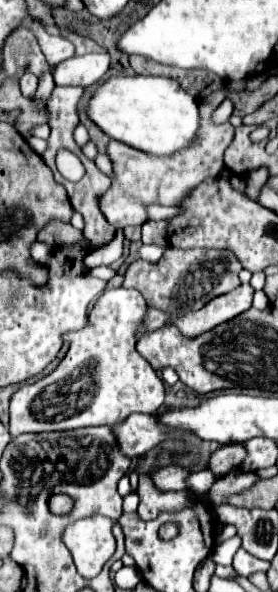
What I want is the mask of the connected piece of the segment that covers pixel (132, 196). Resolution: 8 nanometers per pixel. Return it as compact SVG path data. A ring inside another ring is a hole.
M217 91L201 101L199 139L183 153L177 153L171 157L155 157L155 155L137 151L125 143L119 143L113 139L109 141L107 155L113 165L113 183L103 195L99 195L99 209L115 229L123 229L127 225L135 225L135 227L143 225L147 221L149 205L179 205L205 179L219 175L219 171L225 167L223 153L235 135L233 125L217 127L211 123L211 113L223 99L225 99L225 93Z

